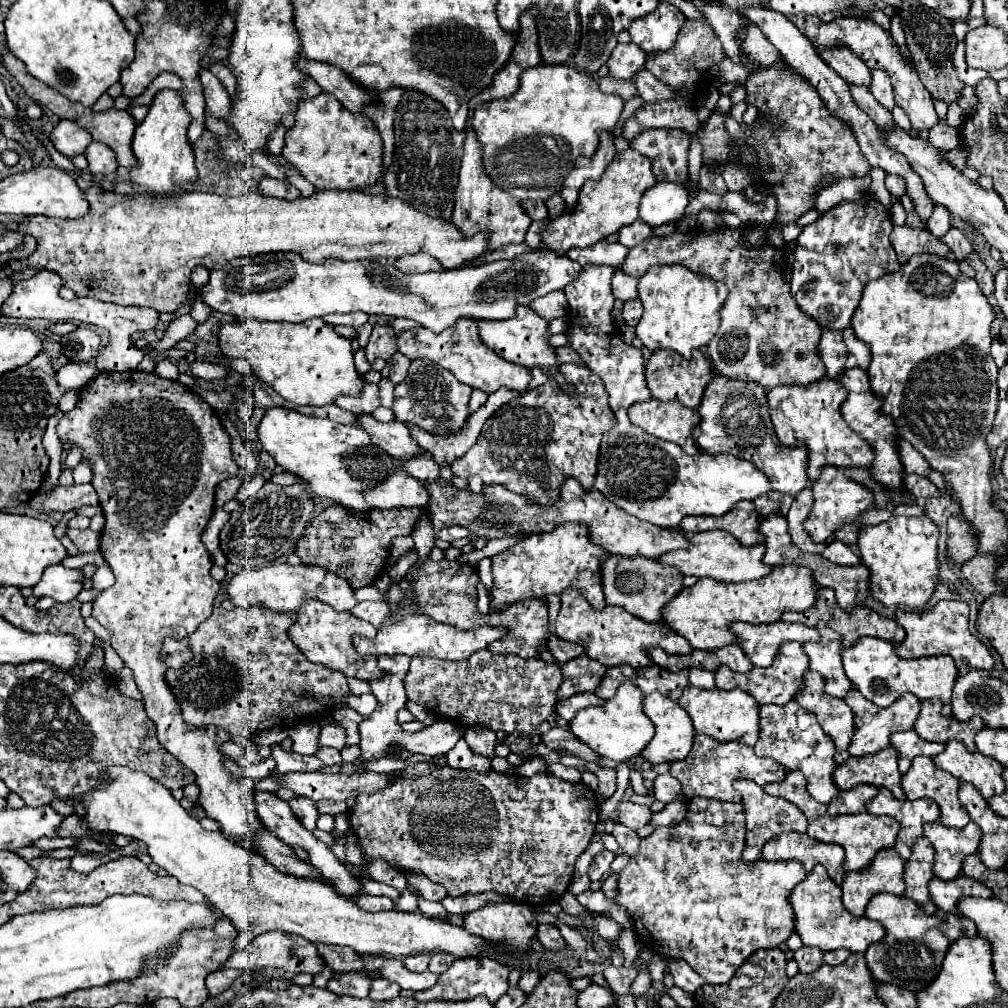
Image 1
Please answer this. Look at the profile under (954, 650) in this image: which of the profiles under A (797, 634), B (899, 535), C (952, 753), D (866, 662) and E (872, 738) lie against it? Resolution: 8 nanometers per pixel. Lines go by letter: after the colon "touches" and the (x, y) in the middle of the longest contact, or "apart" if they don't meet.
A: apart
B: touches (910, 609)
C: apart
D: touches (924, 656)
E: apart

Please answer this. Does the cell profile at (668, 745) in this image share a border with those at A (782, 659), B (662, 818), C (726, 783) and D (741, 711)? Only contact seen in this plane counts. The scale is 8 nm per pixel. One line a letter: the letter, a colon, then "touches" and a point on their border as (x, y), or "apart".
A: apart
B: apart
C: touches (688, 753)
D: touches (687, 715)

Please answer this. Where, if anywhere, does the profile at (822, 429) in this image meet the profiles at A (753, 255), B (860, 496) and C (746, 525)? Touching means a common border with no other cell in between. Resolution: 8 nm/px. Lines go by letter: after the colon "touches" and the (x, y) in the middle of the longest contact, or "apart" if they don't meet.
A: touches (797, 384)
B: touches (823, 468)
C: apart

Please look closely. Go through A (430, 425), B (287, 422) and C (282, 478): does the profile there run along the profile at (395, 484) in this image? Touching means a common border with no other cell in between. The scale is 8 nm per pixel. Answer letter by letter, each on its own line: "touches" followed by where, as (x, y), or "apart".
A: apart
B: touches (376, 487)
C: apart

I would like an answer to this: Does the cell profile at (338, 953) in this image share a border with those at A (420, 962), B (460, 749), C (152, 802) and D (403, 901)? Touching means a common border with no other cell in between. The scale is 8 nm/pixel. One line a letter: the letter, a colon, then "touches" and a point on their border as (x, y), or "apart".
A: apart
B: apart
C: touches (340, 945)
D: apart

